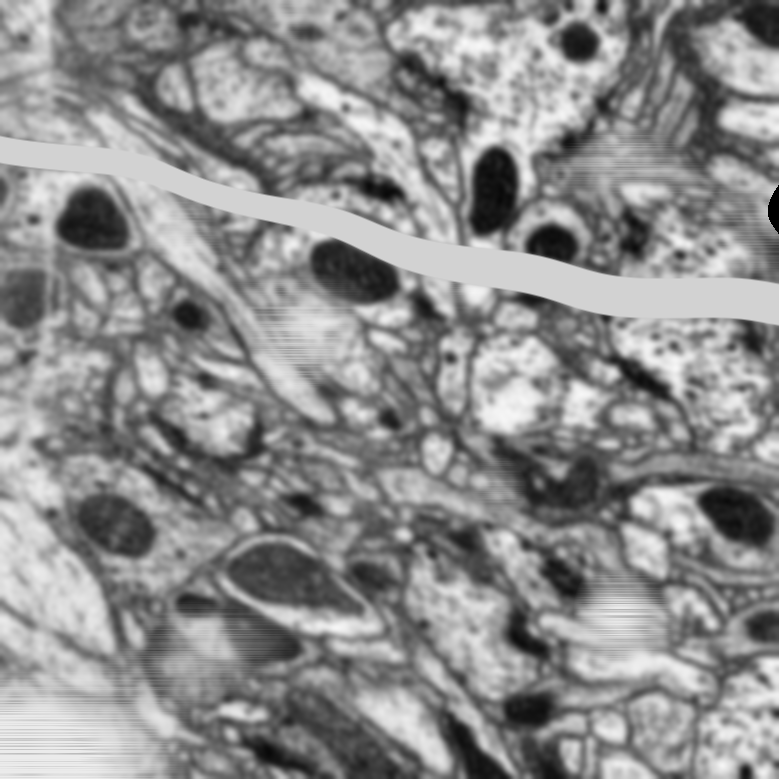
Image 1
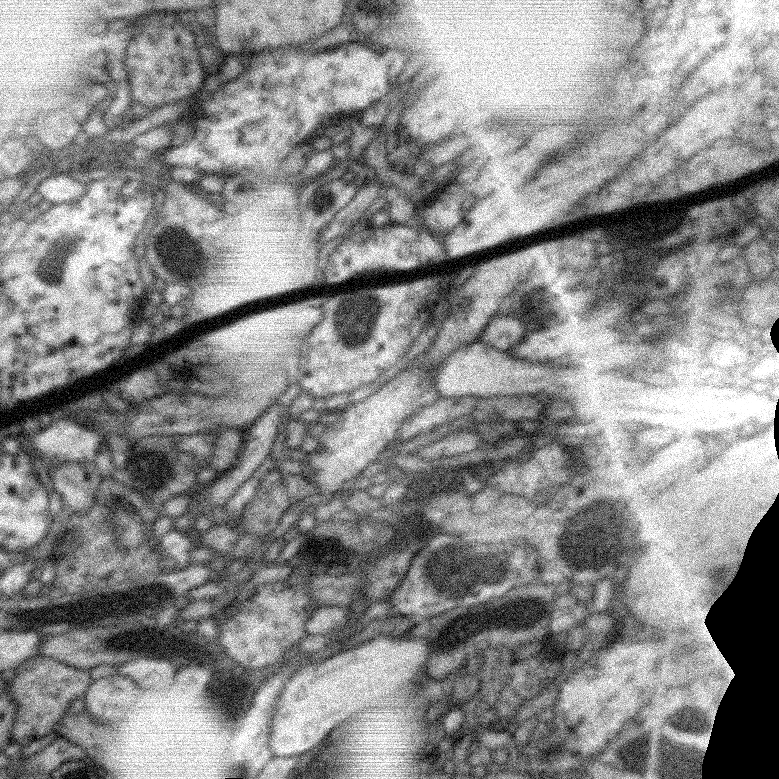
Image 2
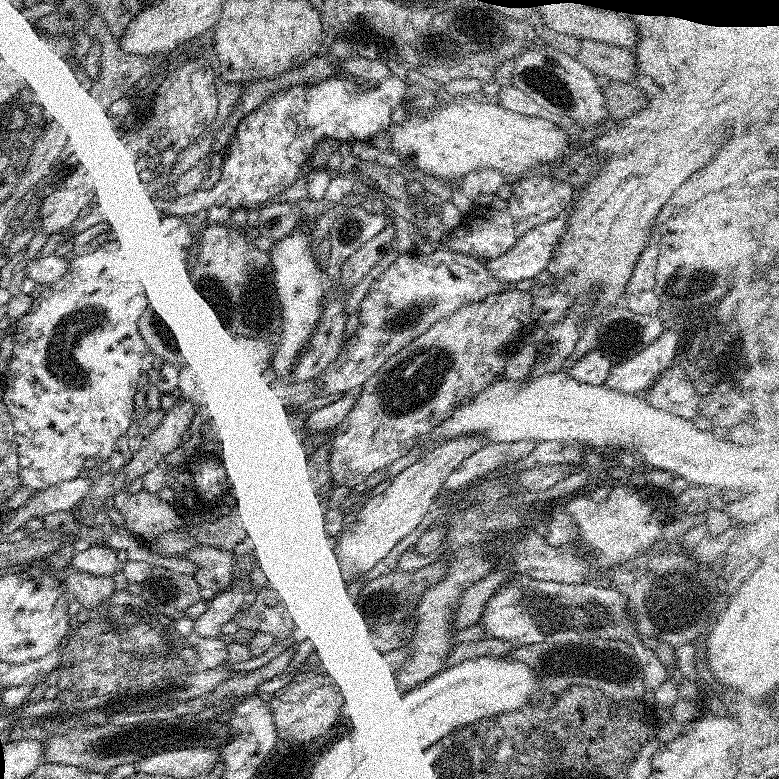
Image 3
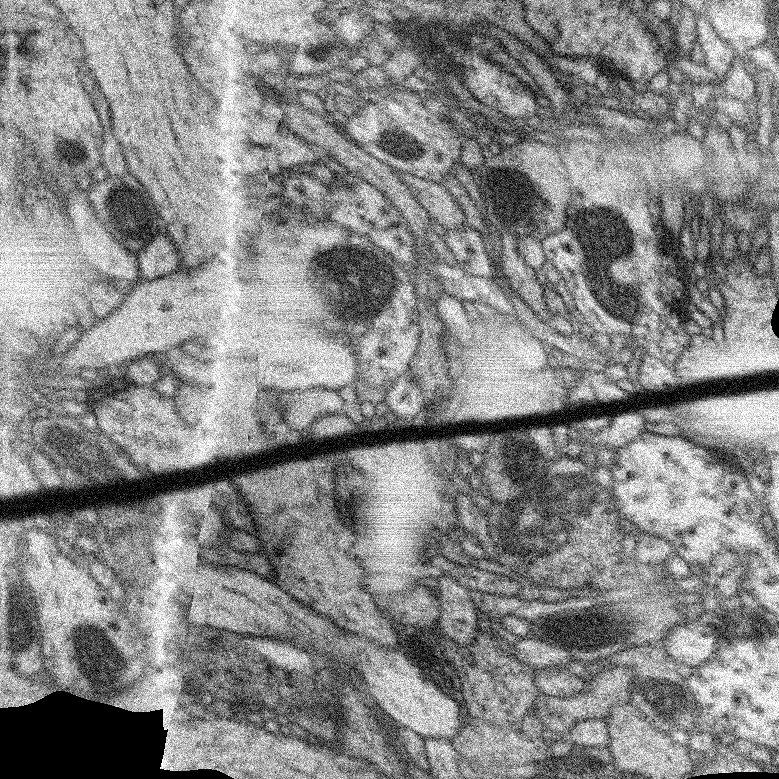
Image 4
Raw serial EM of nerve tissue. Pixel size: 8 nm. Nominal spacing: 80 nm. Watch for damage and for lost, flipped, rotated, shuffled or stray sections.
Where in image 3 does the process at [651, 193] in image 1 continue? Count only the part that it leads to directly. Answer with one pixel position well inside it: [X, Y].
[51, 269]

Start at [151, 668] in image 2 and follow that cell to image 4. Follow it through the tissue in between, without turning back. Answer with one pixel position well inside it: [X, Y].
[538, 655]

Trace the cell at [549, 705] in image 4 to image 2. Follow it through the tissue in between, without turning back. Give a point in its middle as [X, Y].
[102, 742]

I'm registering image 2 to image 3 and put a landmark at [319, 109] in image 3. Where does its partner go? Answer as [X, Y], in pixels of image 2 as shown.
[324, 82]

